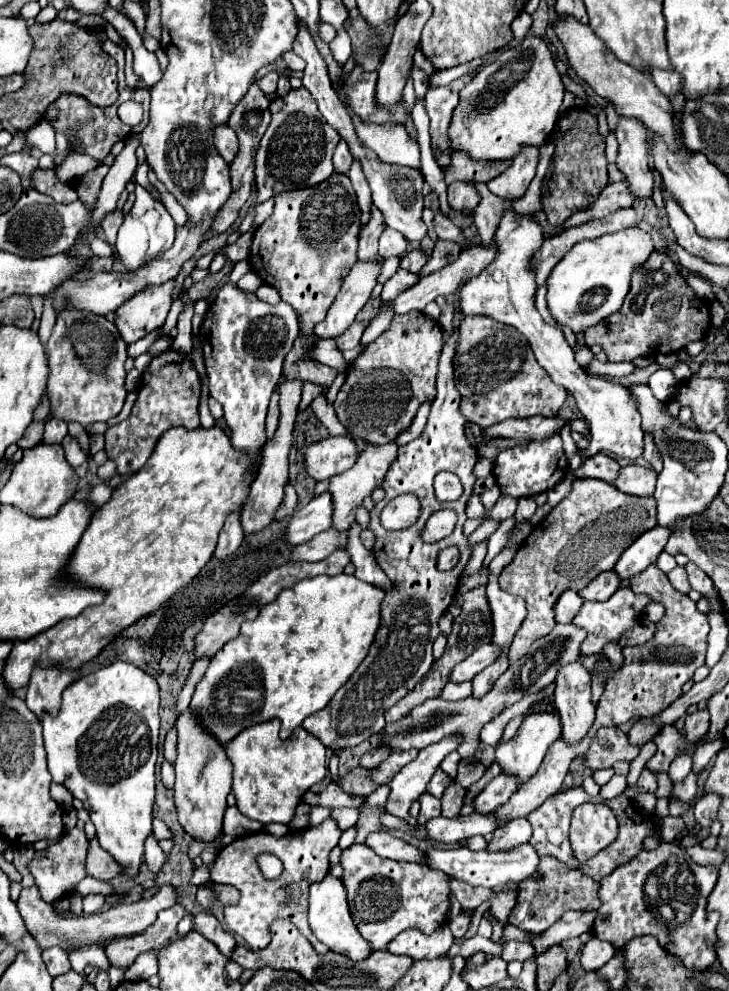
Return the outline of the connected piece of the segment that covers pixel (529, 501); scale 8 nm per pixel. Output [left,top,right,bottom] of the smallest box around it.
[514,497,536,521]

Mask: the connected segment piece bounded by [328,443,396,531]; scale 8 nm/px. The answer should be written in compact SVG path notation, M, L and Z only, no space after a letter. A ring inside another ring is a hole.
M388 443L388 445L368 445L366 451L358 457L358 461L354 463L354 467L350 467L346 473L340 473L336 477L330 479L328 485L328 493L332 497L332 527L338 531L346 531L356 515L356 507L362 503L364 497L368 497L384 479L388 465L392 463L392 457L396 455L396 445Z

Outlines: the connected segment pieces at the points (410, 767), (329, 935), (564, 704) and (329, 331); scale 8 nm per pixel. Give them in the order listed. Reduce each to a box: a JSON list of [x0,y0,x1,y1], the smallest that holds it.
[[384,737,458,821],[308,875,372,961],[554,655,594,743],[314,259,382,339]]

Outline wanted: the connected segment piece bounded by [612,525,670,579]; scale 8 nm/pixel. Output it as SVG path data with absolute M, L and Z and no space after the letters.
M656 525L650 531L644 531L616 561L614 565L614 573L620 579L630 579L632 575L644 571L648 565L652 565L658 555L662 553L666 541L668 541L668 533L670 527L660 527Z

